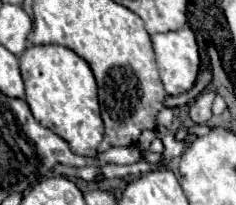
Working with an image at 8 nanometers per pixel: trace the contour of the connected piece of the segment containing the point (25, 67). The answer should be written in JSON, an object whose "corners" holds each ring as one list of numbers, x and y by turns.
{"corners":[[28,45,20,55,20,73,26,87,26,103,34,119,68,141,76,155,94,157,104,135,104,123,90,65,62,45]]}

